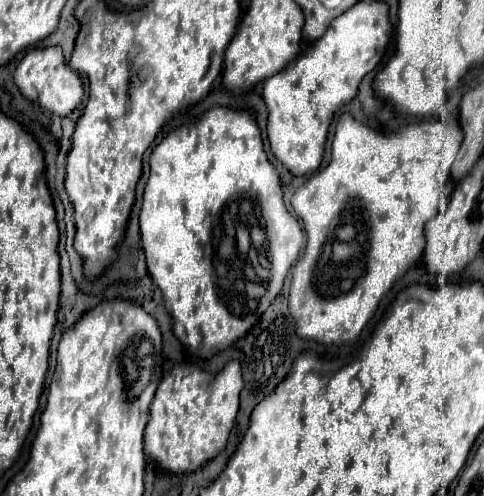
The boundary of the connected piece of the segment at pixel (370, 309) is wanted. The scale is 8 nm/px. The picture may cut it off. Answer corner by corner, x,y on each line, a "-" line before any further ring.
349,113
339,115
329,165
315,173
291,197
293,209
307,231
307,247
293,269
289,289
289,313
295,319
295,331
301,339
313,339
325,345
359,339
391,285
421,259
425,225
439,213
451,193
453,183
449,173
461,141
463,131
457,119
419,121
391,135
383,135
355,121

